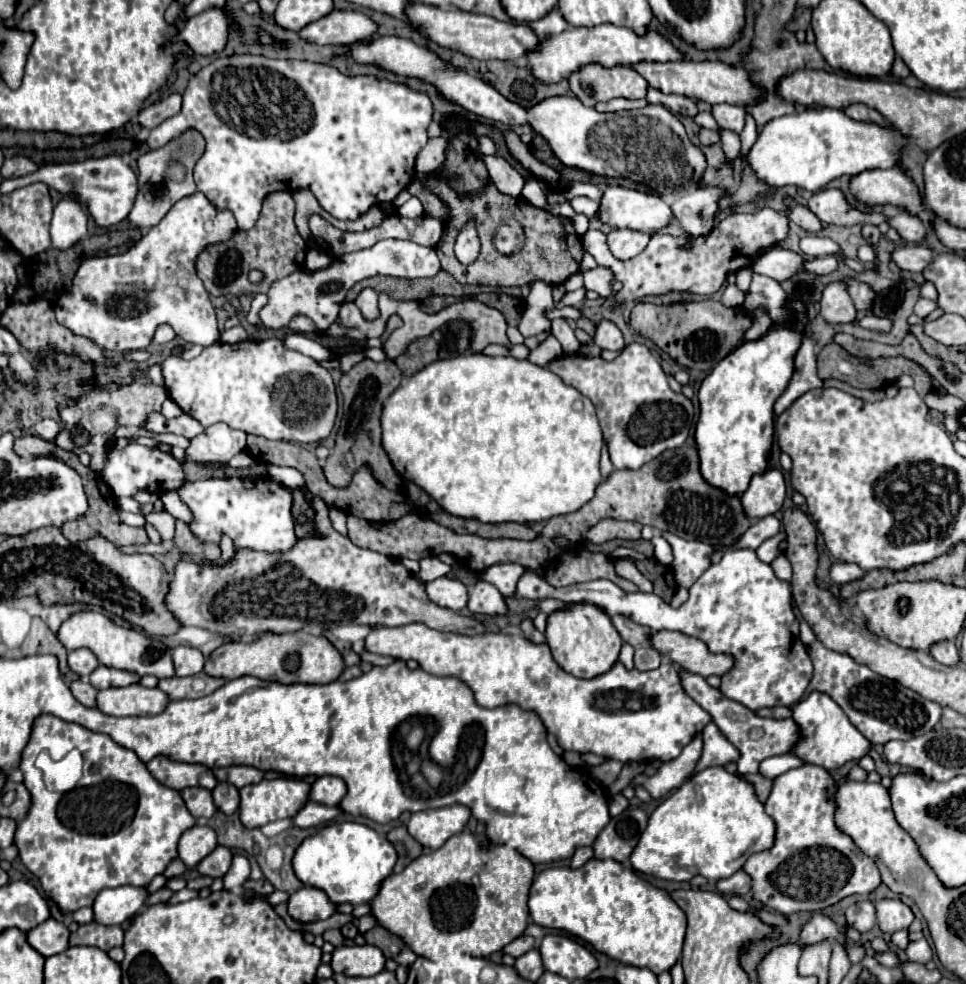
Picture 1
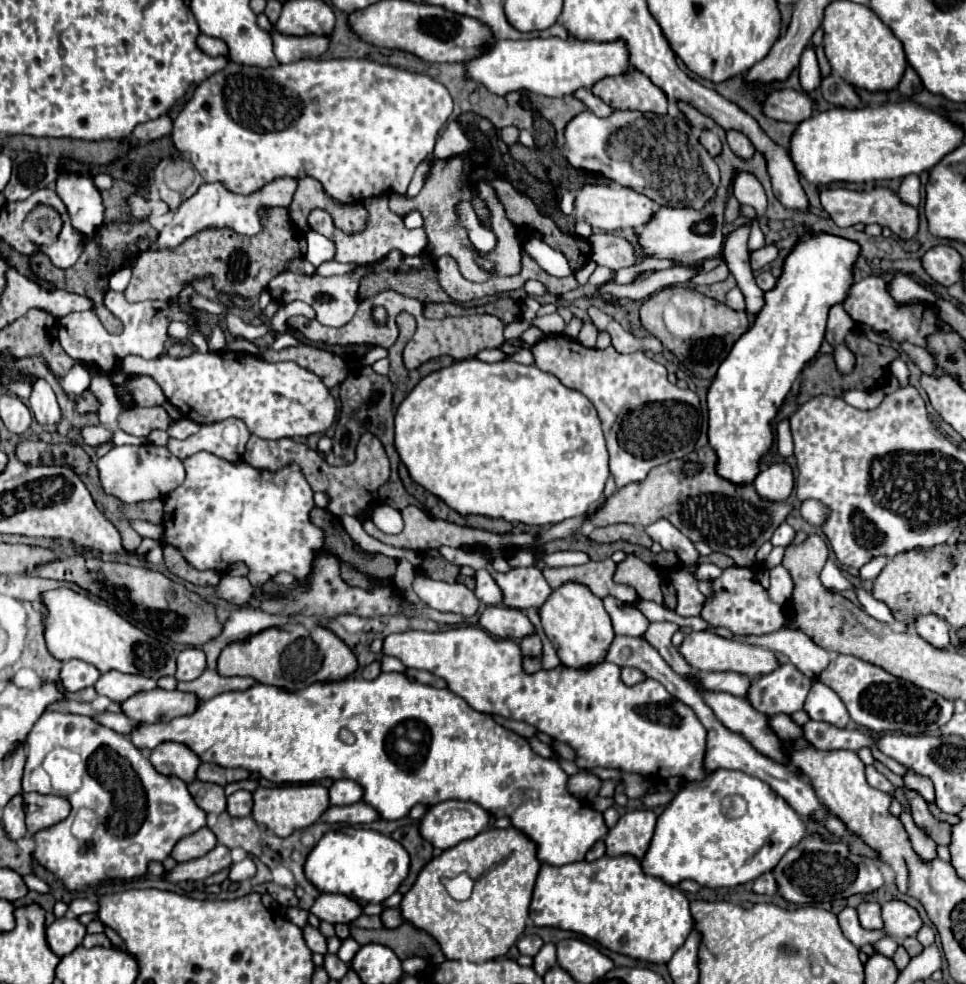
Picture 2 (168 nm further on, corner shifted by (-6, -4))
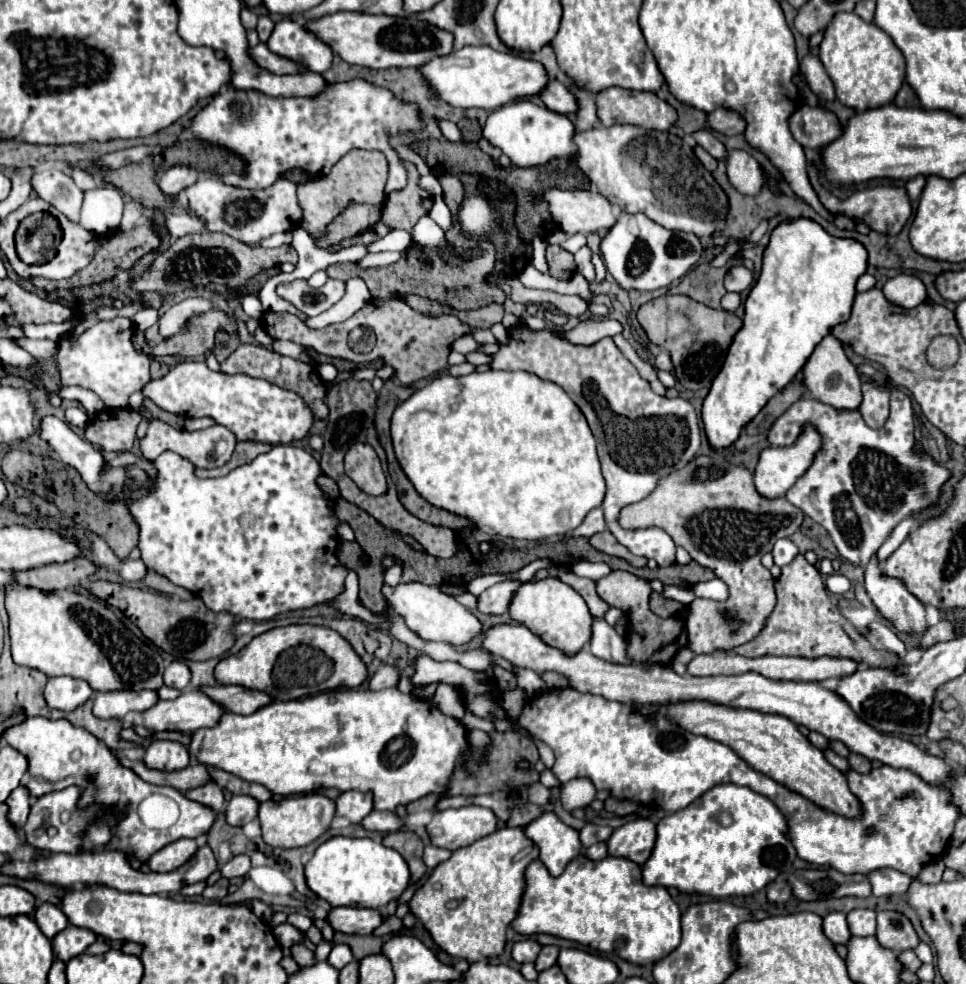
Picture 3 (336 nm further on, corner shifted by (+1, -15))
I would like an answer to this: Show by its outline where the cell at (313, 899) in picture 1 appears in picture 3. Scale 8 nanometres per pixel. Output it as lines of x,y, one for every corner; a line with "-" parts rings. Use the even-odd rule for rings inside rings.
340,906
332,908
328,914
328,922
334,930
344,934
372,934
382,922
382,912
374,908
350,908

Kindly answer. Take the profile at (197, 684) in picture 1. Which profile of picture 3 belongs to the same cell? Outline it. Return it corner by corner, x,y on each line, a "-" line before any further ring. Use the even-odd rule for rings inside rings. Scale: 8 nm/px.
212,686
212,688
202,688
214,702
222,704
230,712
236,714
252,714
260,710
264,704
270,704
272,698
266,692
260,690
250,690
244,686

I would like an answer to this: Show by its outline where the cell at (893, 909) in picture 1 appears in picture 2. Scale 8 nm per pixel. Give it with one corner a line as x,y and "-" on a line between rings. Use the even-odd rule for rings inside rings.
903,901
885,903
883,921
885,921
885,935
899,939
899,941
915,935
923,925
919,913

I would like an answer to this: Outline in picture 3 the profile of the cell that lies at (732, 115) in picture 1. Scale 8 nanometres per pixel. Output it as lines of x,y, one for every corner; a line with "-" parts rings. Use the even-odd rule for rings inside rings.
732,150
726,158
728,162
728,178
732,186
746,196
756,196
760,188
766,184
766,176
762,166
744,150

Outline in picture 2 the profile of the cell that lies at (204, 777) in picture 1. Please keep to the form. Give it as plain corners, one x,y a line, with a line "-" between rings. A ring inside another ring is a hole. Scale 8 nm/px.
161,743
151,751
151,765
157,773
175,775
185,783
195,781
195,773
201,765
199,757
181,743

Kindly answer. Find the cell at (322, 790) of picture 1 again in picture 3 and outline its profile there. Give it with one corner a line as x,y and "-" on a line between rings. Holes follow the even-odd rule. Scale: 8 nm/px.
348,790
348,792
342,792
336,798
336,814
348,818
354,824
364,820
364,816
368,816
372,810
374,810
374,796
372,796
372,792

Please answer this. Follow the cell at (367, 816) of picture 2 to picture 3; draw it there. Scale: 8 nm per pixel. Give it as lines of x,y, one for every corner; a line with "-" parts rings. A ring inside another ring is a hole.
372,810
364,820
362,826
366,830
378,830
378,832
396,832
404,826
404,818
396,812
380,812

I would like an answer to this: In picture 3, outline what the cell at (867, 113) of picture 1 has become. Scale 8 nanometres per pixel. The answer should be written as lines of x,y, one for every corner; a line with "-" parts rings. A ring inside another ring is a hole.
808,54
802,58
800,62
800,68
802,68
802,74
806,78
806,84
808,88
820,98
820,100
834,100
836,94
834,94
834,84
830,80
830,76
826,74
822,62
818,56
814,54

